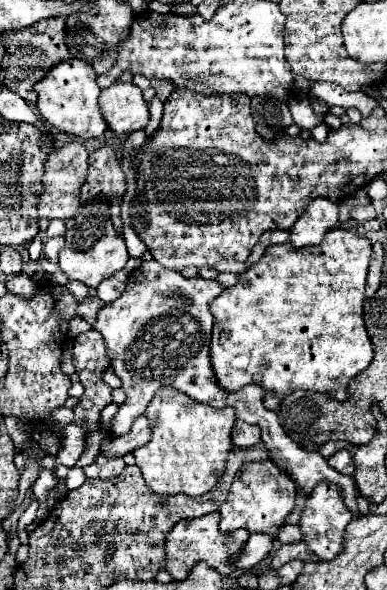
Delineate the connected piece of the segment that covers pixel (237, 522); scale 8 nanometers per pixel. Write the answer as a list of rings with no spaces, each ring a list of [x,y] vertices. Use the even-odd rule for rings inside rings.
[[[271,459],[265,463],[249,463],[237,473],[227,501],[221,505],[221,523],[219,529],[225,533],[233,533],[237,529],[247,529],[251,533],[267,533],[277,537],[279,529],[285,525],[285,517],[291,513],[295,505],[295,483],[283,473]]]

